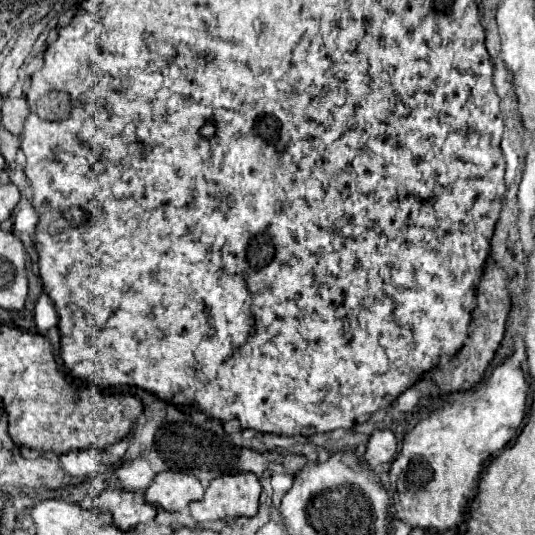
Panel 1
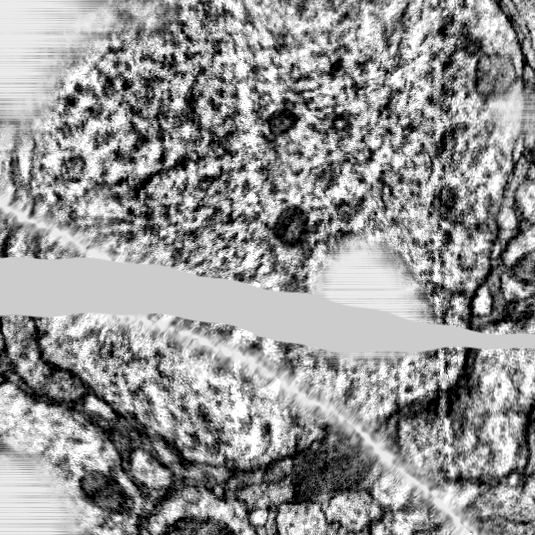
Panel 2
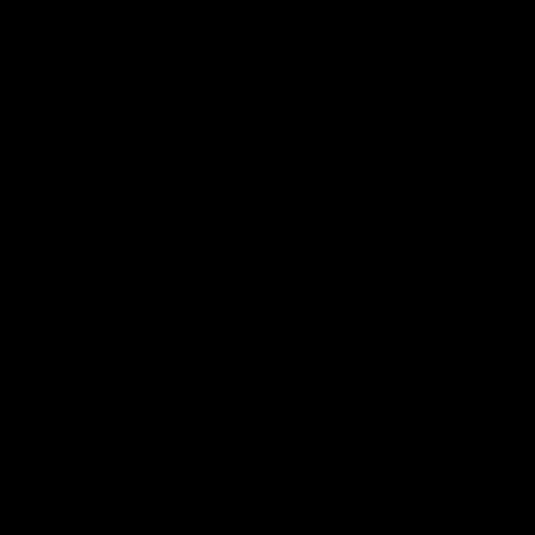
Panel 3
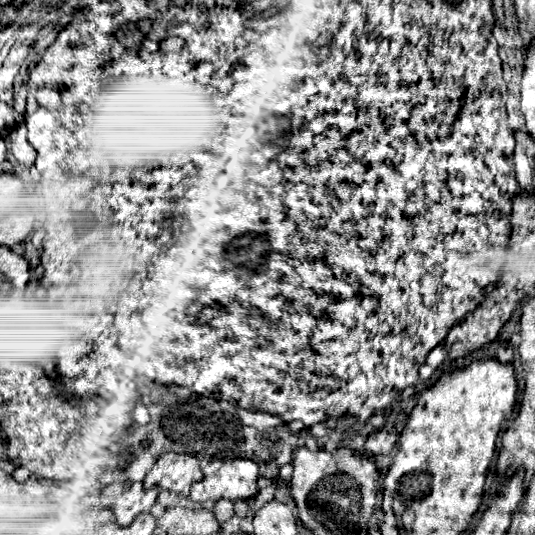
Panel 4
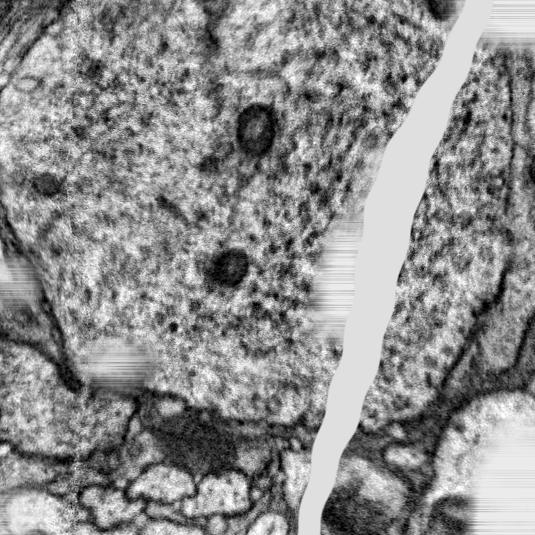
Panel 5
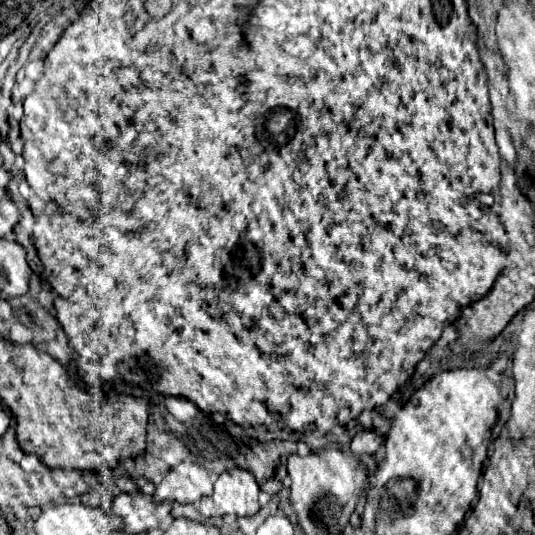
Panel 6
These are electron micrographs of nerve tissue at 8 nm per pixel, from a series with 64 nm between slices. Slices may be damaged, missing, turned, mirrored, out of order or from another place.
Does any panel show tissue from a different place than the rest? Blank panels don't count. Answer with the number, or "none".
none

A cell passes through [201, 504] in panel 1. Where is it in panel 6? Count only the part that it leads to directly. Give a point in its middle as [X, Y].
[238, 493]

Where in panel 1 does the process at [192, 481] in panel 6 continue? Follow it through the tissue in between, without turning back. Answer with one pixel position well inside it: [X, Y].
[170, 490]

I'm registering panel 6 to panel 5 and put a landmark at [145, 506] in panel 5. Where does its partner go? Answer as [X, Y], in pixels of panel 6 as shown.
[170, 508]

